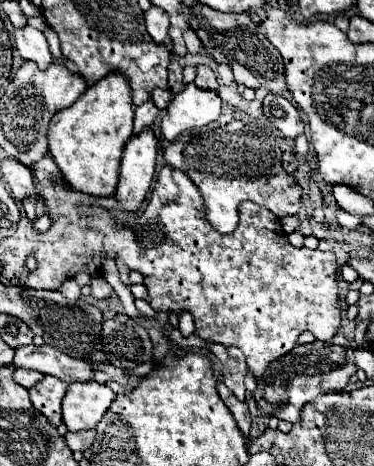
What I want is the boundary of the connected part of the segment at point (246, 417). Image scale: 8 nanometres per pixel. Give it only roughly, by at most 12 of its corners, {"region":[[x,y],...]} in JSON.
{"region":[[217,382],[222,402],[244,436],[250,432],[250,412],[224,383]]}

